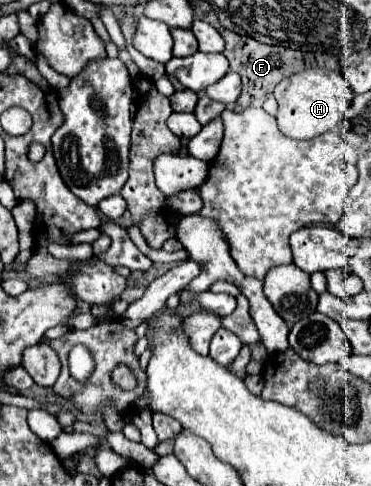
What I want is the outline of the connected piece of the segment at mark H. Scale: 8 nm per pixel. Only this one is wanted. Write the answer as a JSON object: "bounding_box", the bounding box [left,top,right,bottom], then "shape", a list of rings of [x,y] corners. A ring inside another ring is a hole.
{"bounding_box":[273,68,353,140],"shape":[[[311,68],[297,72],[285,80],[281,80],[273,96],[277,98],[279,112],[277,112],[277,124],[279,130],[295,140],[307,140],[315,138],[323,132],[333,130],[345,116],[347,108],[353,102],[353,92],[341,72],[325,70],[325,68]]]}

